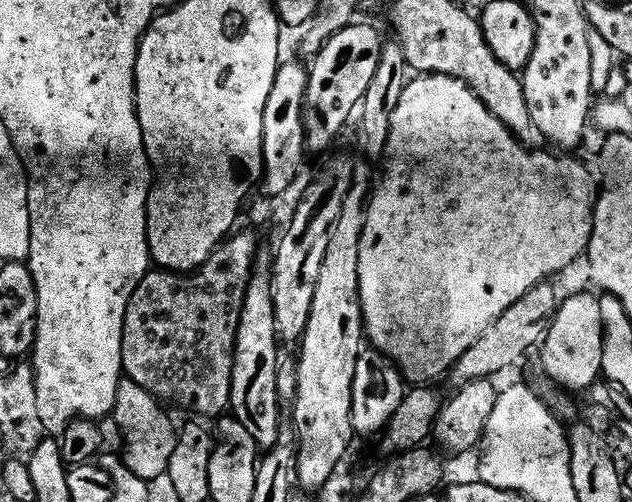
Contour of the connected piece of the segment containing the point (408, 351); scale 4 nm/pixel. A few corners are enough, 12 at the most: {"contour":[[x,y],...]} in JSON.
{"contour":[[463,80],[391,116],[363,334],[457,361],[586,257],[599,182]]}

